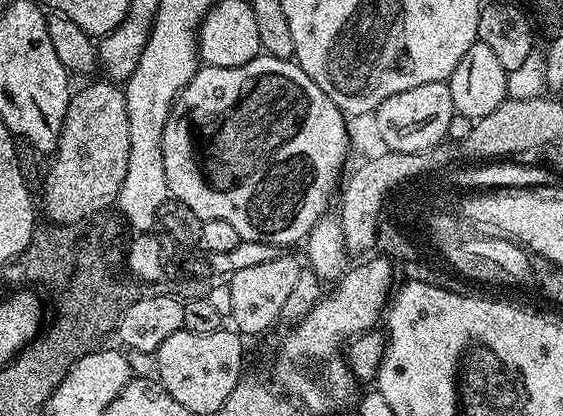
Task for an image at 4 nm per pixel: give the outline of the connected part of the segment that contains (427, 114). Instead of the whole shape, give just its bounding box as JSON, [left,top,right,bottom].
[372,81,454,154]

